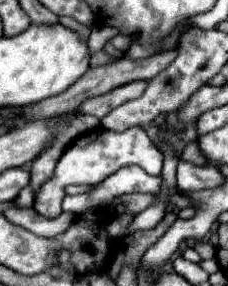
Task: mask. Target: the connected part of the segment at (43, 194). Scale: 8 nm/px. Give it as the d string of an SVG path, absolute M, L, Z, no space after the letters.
M95 128L95 130L87 132L87 134L83 134L83 138L77 138L63 152L63 156L57 162L57 168L55 168L53 176L37 190L33 210L47 216L47 218L55 218L55 216L59 216L63 212L61 210L61 200L65 196L65 190L63 190L65 186L69 186L69 184L95 186L97 182L105 180L109 174L113 174L115 170L119 170L119 168L123 168L127 164L137 164L147 174L159 176L161 166L163 166L163 154L149 140L149 136L145 134L143 128L129 128L125 132L111 132L111 130Z

